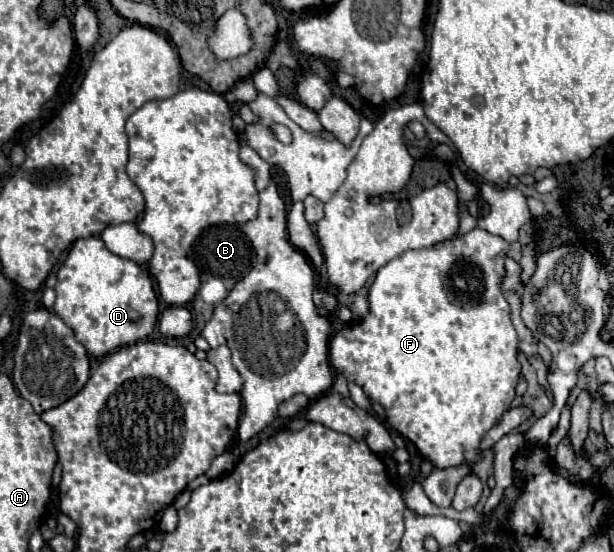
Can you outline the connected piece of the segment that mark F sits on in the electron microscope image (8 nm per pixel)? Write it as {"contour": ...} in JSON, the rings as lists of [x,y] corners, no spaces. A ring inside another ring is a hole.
{"contour":[[[475,227],[473,231],[469,231],[467,235],[463,235],[459,239],[443,241],[443,243],[437,243],[429,249],[417,249],[417,251],[403,253],[401,257],[389,261],[385,267],[381,267],[377,271],[377,277],[375,277],[375,281],[369,289],[369,315],[359,325],[355,325],[353,329],[339,331],[329,343],[331,365],[339,373],[343,373],[347,379],[357,381],[363,387],[363,391],[383,407],[389,425],[395,427],[401,435],[405,435],[417,447],[421,457],[425,461],[429,461],[435,469],[459,467],[463,463],[473,467],[475,463],[479,463],[481,455],[483,455],[483,451],[479,449],[483,437],[487,435],[487,431],[491,427],[495,427],[501,421],[503,413],[507,413],[511,401],[515,399],[515,385],[517,385],[517,379],[519,379],[519,373],[521,373],[521,365],[517,361],[519,339],[517,339],[517,333],[515,333],[515,329],[511,325],[511,319],[509,319],[509,303],[505,301],[505,297],[499,289],[501,277],[505,273],[503,261],[505,261],[507,249],[509,249],[509,243],[505,239],[495,237],[495,235]]]}

